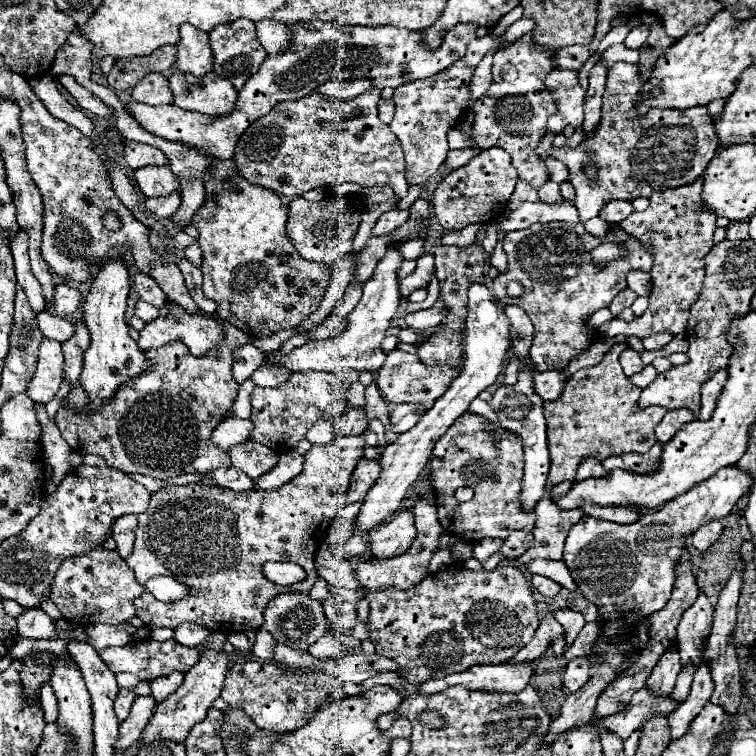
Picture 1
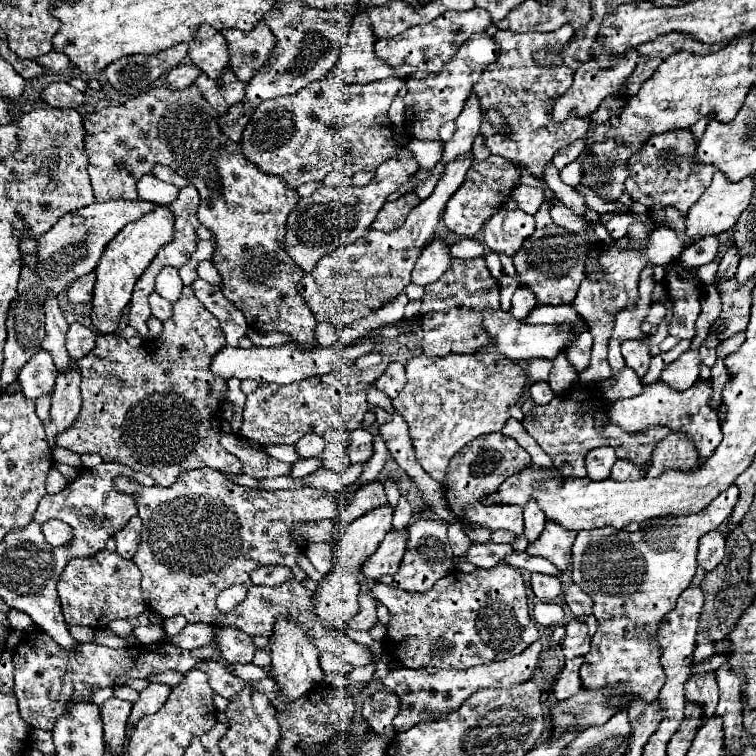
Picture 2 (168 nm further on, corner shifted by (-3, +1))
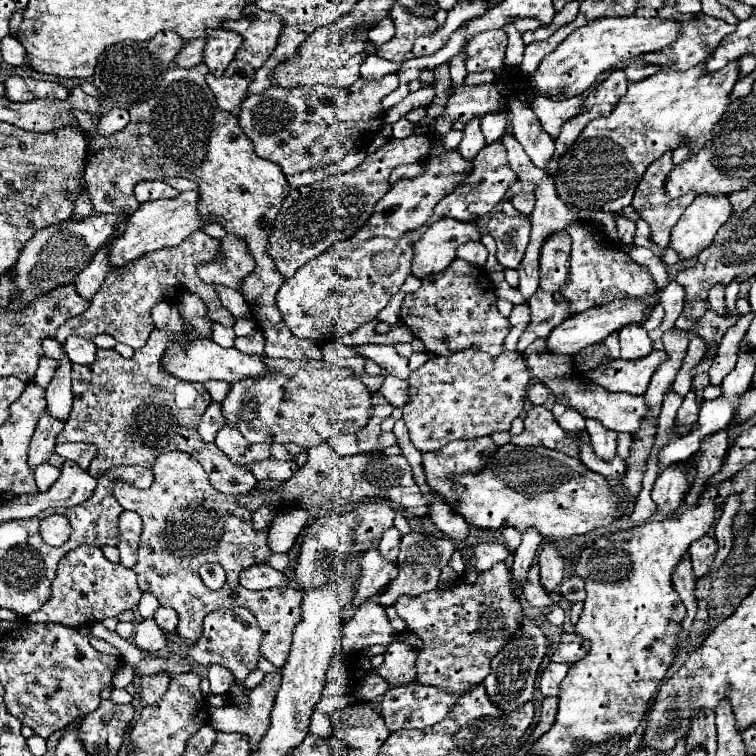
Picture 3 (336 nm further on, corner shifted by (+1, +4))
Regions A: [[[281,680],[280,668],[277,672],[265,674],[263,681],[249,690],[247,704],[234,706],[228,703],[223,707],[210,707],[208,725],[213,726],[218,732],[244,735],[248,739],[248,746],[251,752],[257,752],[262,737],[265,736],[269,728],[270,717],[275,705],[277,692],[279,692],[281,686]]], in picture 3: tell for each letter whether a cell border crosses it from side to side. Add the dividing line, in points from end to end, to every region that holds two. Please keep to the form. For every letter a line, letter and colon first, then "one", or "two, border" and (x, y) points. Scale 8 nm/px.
A: one

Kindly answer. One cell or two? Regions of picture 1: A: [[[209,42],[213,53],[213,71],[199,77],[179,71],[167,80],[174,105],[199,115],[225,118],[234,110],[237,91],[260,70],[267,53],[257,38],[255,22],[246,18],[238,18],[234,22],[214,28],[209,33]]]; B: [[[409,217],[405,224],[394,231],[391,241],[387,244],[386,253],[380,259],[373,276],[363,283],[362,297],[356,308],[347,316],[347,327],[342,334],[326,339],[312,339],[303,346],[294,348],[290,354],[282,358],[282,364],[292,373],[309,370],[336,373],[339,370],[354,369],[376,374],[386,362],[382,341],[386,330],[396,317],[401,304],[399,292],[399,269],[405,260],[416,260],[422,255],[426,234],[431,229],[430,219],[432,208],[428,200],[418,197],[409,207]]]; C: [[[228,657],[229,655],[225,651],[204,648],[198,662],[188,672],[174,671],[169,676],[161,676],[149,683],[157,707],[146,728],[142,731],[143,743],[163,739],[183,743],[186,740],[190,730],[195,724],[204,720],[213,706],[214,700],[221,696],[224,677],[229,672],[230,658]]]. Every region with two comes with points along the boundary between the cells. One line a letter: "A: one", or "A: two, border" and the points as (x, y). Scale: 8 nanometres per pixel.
A: two, border (212, 71), (225, 77), (237, 90)
B: two, border (425, 235), (410, 236), (398, 247), (404, 260)
C: two, border (185, 673), (177, 688), (157, 703)

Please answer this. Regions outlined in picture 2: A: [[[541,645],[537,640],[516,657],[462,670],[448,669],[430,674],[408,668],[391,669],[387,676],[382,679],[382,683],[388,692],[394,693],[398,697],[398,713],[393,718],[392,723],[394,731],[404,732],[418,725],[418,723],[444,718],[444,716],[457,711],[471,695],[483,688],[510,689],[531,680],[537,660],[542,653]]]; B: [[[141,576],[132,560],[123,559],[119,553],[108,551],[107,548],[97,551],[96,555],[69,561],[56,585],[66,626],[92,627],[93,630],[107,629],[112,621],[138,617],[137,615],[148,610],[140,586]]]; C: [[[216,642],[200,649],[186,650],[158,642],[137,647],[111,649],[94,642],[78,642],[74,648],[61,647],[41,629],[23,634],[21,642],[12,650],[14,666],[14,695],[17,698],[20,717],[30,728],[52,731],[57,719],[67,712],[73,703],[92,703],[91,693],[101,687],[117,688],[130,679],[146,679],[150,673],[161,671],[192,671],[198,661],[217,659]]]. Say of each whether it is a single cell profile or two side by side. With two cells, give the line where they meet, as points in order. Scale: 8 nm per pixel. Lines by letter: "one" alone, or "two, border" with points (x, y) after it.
A: one
B: one
C: one

